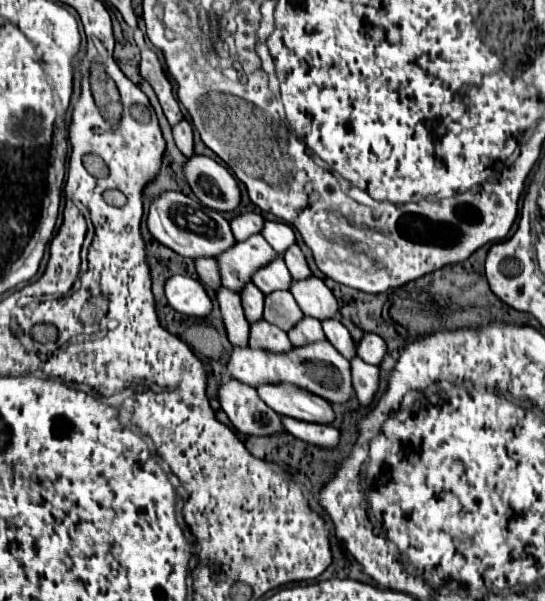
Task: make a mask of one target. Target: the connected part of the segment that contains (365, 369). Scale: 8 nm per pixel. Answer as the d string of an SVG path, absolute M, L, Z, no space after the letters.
M360 356L350 360L352 368L352 386L362 406L368 406L378 390L378 366L366 364Z

